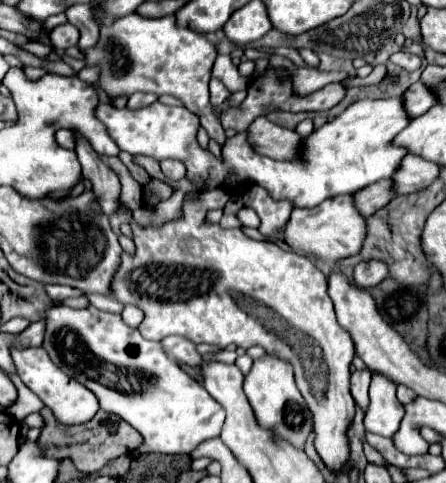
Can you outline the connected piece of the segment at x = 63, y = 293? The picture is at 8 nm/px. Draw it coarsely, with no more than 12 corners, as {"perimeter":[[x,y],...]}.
{"perimeter":[[44,285],[52,299],[80,297],[80,289],[68,285]]}

